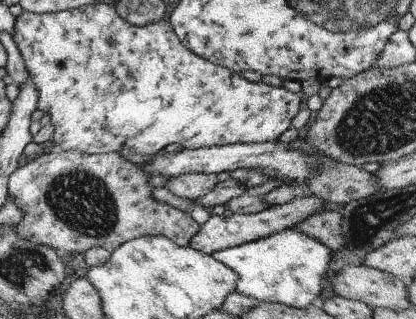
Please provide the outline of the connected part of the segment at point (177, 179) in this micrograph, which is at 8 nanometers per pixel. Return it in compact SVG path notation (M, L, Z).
M189 173L168 177L165 187L174 195L192 201L196 200L196 198L200 198L200 196L206 196L208 190L215 188L218 182L218 176L214 173L211 173L210 175Z

